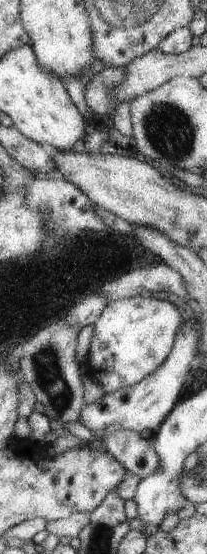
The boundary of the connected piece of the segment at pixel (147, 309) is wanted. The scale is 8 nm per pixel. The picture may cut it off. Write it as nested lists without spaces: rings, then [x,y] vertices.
[[[149,296],[113,300],[94,322],[86,374],[99,384],[103,394],[141,382],[165,362],[184,321],[175,304],[166,300]]]

